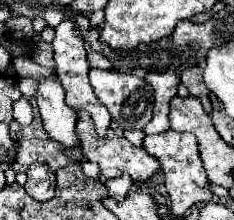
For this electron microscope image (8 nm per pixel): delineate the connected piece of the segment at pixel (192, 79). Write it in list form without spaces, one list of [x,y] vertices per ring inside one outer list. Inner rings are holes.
[[[190,67],[190,69],[184,69],[180,73],[182,77],[182,85],[190,91],[190,95],[198,97],[204,105],[204,111],[206,113],[212,113],[212,105],[210,105],[210,97],[208,97],[208,89],[202,81],[202,67]]]

